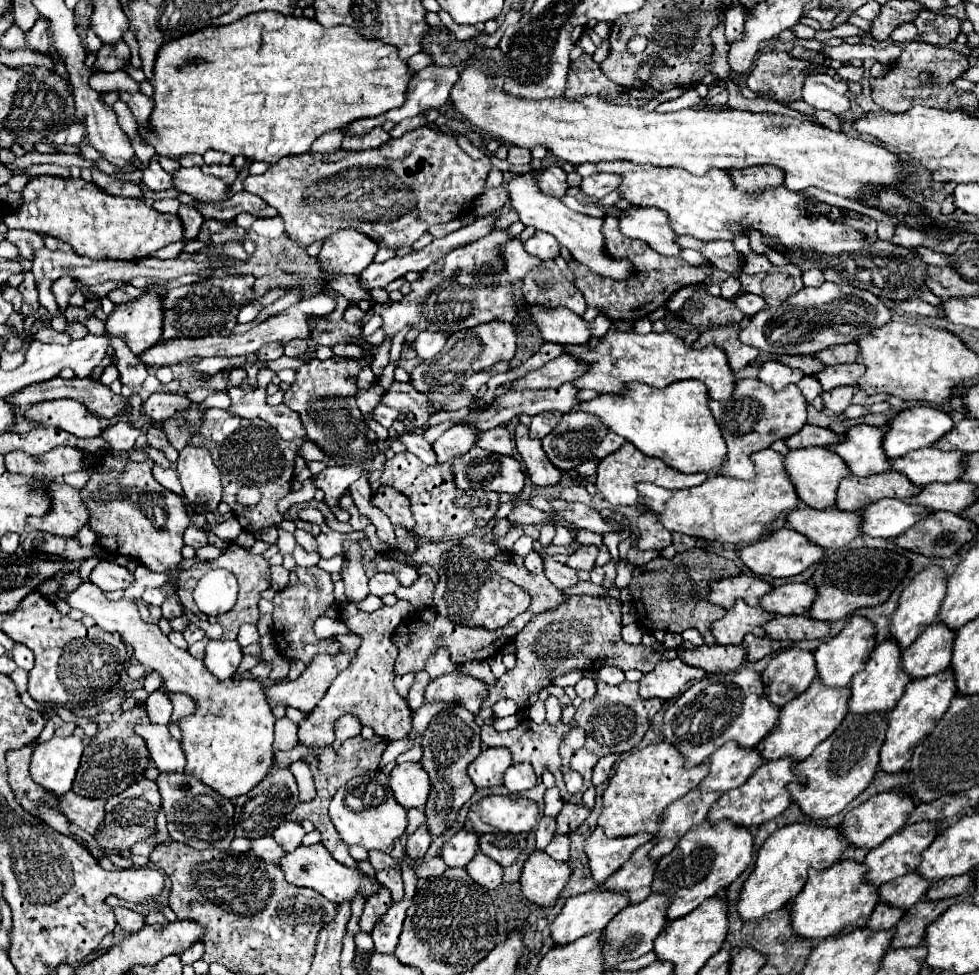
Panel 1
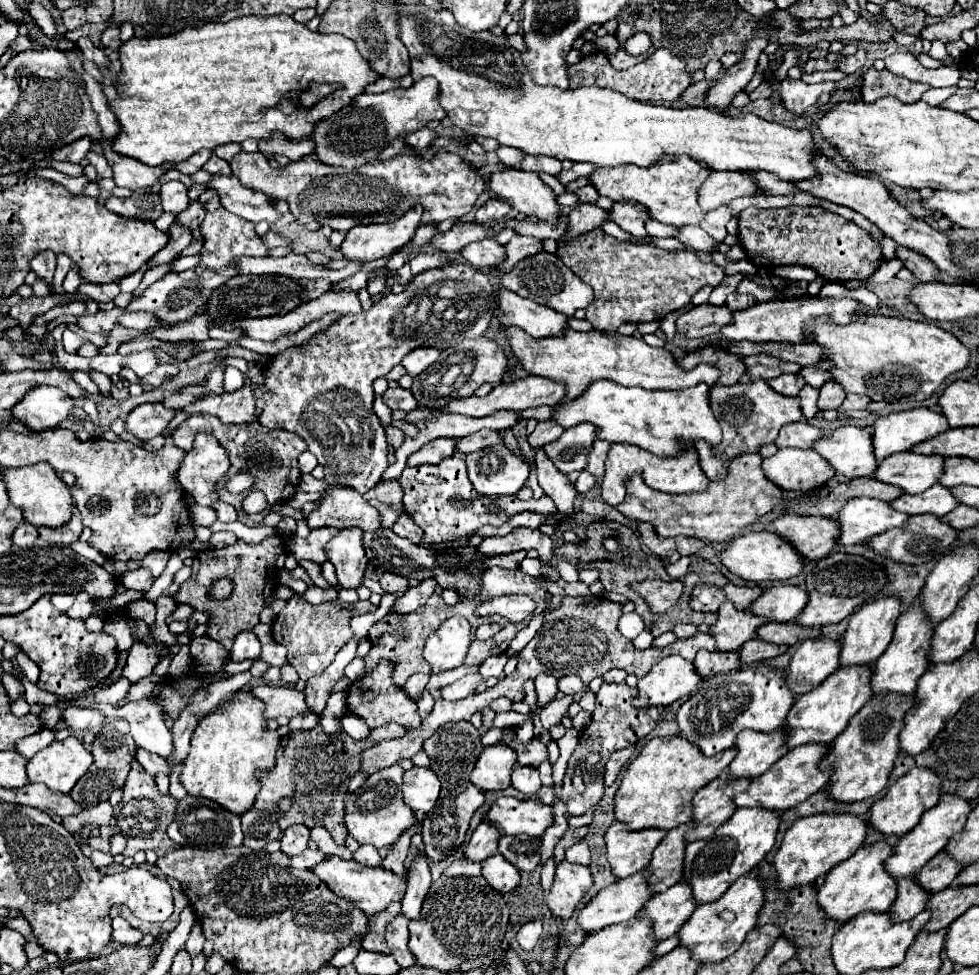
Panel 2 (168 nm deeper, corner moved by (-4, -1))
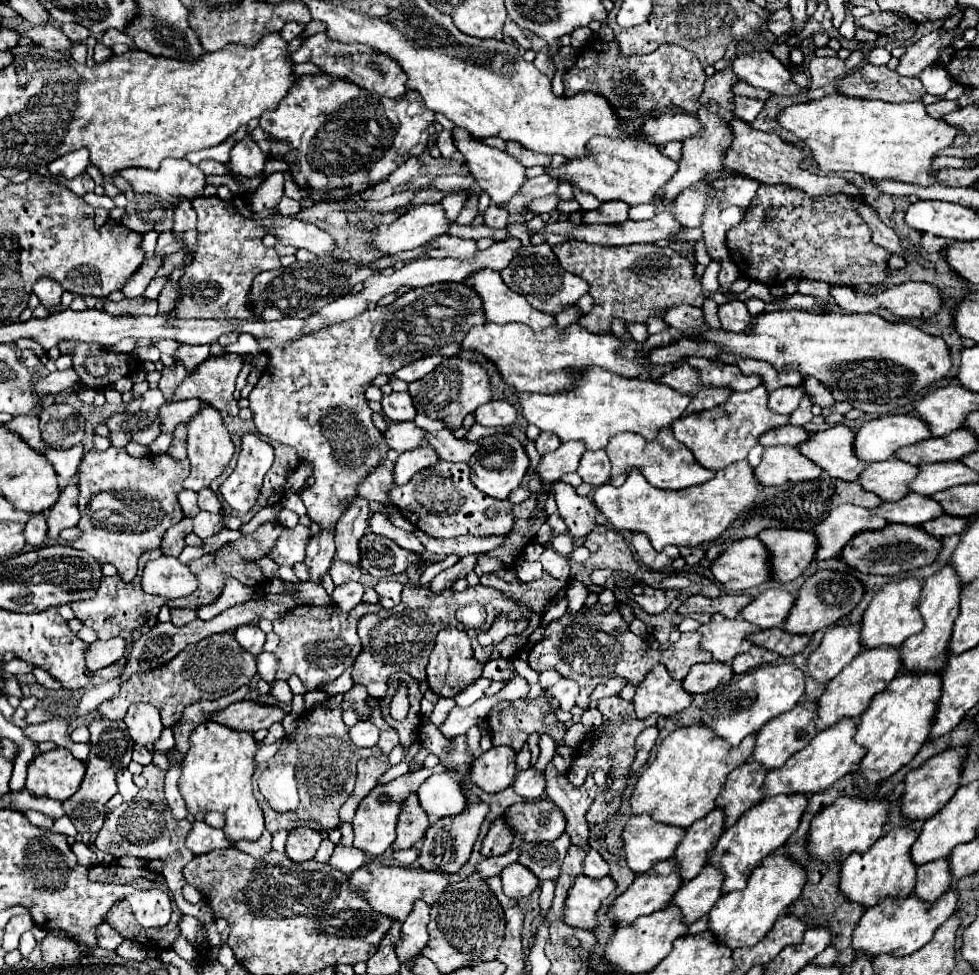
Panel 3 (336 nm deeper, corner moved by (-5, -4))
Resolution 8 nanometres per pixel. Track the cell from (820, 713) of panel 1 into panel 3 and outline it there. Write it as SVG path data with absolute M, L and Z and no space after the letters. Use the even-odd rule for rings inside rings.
M882 646L880 650L862 650L832 682L828 682L824 694L818 698L816 720L814 720L816 728L826 730L838 724L842 718L860 716L870 706L874 694L882 692L900 670L902 670L902 664L900 664L898 648Z

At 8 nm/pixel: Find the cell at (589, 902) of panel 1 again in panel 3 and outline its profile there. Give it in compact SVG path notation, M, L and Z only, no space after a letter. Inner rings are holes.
M674 860L658 862L646 874L636 876L636 880L626 888L626 892L620 894L620 896L616 896L616 900L612 902L612 906L608 908L606 914L608 914L608 918L614 924L630 924L638 916L646 916L646 914L652 914L656 910L666 908L670 904L674 892L680 888L680 884L682 882L680 882L680 874L678 874L678 868L676 868L676 862Z

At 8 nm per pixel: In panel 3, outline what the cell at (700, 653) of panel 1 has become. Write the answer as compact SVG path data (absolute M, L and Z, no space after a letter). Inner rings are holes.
M708 662L708 664L696 664L690 668L688 676L682 680L682 686L692 694L710 692L720 684L726 684L734 676L730 664L724 662Z

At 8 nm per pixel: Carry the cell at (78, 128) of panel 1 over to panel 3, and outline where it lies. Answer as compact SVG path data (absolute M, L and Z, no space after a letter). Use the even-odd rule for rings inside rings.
M74 150L70 154L64 154L56 158L54 162L48 164L48 172L54 176L64 176L64 178L74 178L82 174L90 166L90 154L88 150Z

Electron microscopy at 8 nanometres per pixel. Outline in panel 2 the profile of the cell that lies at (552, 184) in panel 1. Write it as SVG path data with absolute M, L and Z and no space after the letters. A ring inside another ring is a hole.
M525 155L521 159L521 165L519 165L523 171L545 171L545 173L551 173L551 175L557 175L561 171L561 161L559 159L553 159L553 157L547 157L547 155Z

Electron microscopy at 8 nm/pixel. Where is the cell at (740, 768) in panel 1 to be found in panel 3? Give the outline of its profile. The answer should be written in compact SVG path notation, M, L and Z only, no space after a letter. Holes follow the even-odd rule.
M806 702L804 706L796 706L794 710L790 710L790 714L782 714L782 718L774 718L774 722L762 726L762 730L758 730L756 734L756 746L750 760L762 764L768 770L782 768L782 764L788 762L790 756L802 750L818 734L814 726L814 714L816 714L816 702Z

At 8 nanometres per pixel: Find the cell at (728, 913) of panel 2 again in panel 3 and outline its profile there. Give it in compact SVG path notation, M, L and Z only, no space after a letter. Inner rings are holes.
M772 854L764 858L762 864L752 872L744 890L720 896L720 900L708 914L708 932L712 932L714 940L720 946L726 946L730 950L754 946L766 936L766 932L774 926L774 922L790 906L790 902L800 896L804 884L806 874L800 866L796 866L784 854Z

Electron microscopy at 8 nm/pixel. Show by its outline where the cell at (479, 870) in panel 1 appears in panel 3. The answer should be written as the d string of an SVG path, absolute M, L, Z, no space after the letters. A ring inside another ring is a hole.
M514 862L514 866L506 866L506 870L502 870L500 878L502 878L504 894L514 900L530 896L540 886L540 880L528 868L520 866L518 862Z

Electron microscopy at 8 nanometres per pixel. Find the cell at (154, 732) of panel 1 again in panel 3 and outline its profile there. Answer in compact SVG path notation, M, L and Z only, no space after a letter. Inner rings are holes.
M132 704L126 712L124 722L128 726L130 738L136 744L154 750L156 742L160 740L162 730L164 730L164 726L160 722L160 714L154 706L150 706L150 704Z

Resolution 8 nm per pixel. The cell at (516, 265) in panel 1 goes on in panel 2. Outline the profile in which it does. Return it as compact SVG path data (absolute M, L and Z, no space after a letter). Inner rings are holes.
M483 239L469 243L461 249L461 257L471 263L475 269L493 269L497 263L501 263L501 255L505 255L503 245L499 245L495 239Z

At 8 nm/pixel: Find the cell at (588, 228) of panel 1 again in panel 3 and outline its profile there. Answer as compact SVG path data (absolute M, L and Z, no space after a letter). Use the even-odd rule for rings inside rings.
M454 128L452 136L454 136L454 140L456 140L458 150L460 150L460 152L464 154L464 158L466 158L466 164L468 164L468 168L470 168L470 174L476 178L478 186L492 198L492 204L496 204L496 206L508 204L510 198L512 198L514 194L518 194L520 188L522 188L522 184L526 182L526 168L524 168L516 158L508 156L506 152L500 152L498 148L490 148L490 146L486 146L484 142L474 140L474 138L472 138L466 130L462 130L462 128Z

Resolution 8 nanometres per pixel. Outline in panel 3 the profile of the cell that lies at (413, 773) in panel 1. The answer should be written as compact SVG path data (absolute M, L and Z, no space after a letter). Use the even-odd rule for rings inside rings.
M432 774L422 786L416 790L422 810L430 816L430 820L438 820L444 816L460 814L466 808L466 796L462 786L448 774Z

